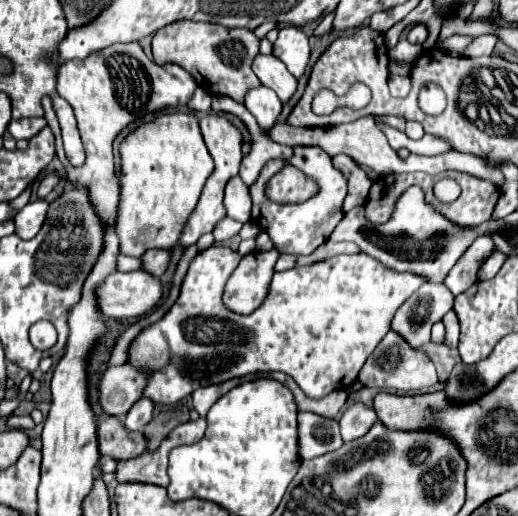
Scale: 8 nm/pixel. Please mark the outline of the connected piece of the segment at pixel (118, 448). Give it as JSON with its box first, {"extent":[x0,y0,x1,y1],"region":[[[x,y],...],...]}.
{"extent":[98,416,146,460],"region":[[[112,416],[98,420],[98,450],[102,456],[118,460],[132,460],[146,450],[146,438],[140,432],[124,430],[122,422]]]}

